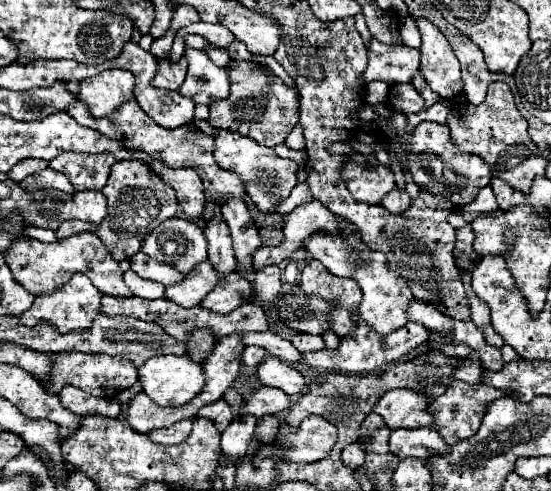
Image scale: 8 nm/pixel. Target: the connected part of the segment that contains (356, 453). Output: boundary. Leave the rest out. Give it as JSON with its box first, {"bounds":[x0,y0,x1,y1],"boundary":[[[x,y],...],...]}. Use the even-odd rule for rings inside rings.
{"bounds":[342,443,366,469],"boundary":[[[352,443],[352,445],[344,447],[344,451],[342,451],[342,463],[350,469],[362,467],[364,459],[366,459],[366,451],[358,443]]]}

